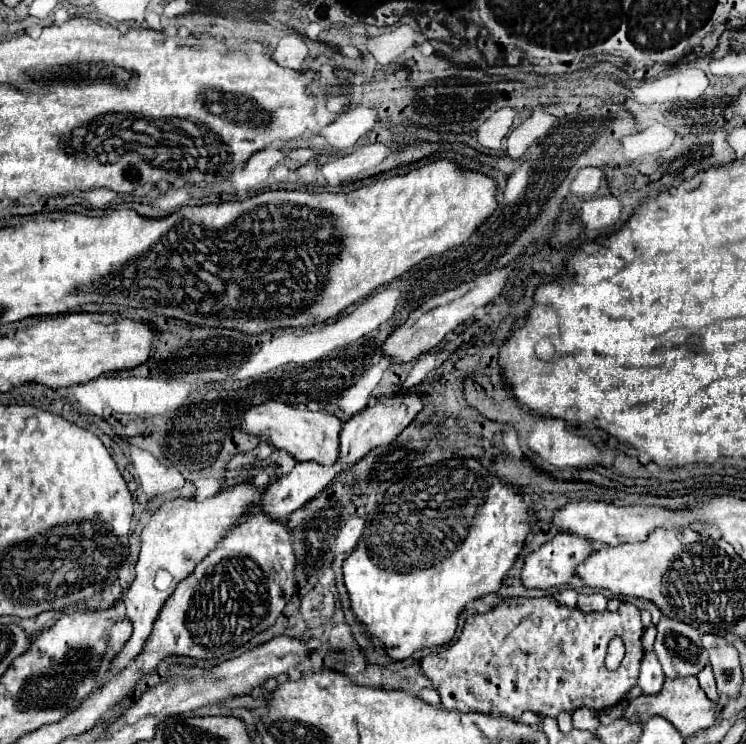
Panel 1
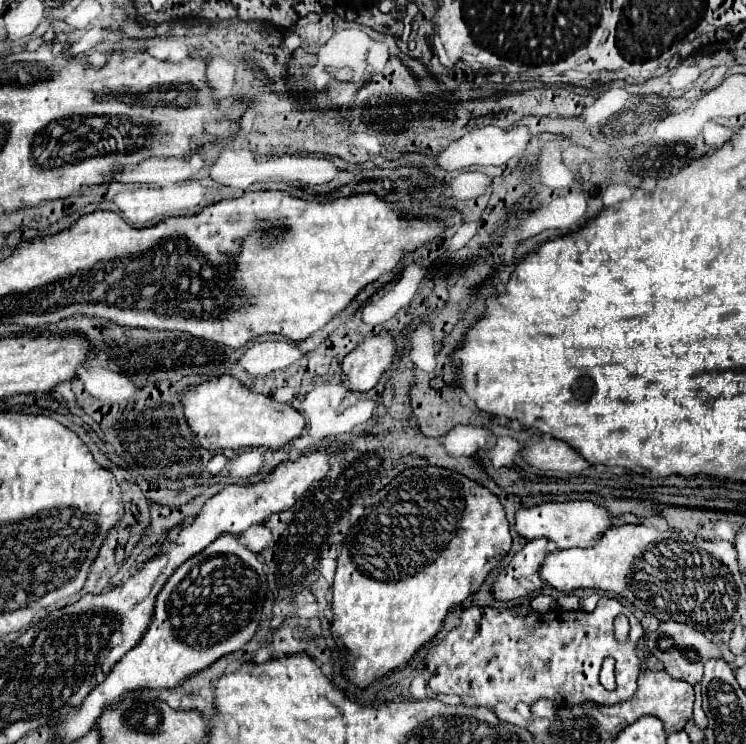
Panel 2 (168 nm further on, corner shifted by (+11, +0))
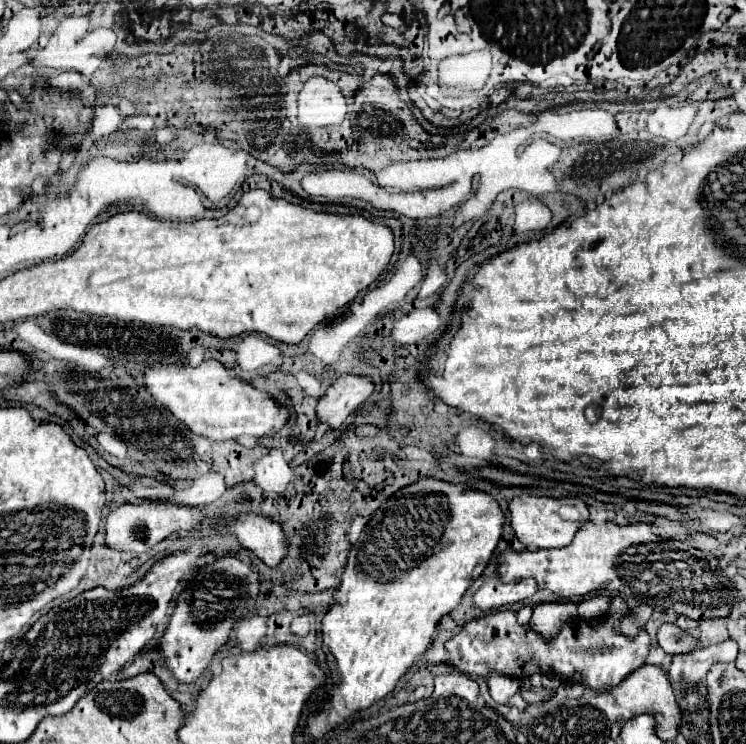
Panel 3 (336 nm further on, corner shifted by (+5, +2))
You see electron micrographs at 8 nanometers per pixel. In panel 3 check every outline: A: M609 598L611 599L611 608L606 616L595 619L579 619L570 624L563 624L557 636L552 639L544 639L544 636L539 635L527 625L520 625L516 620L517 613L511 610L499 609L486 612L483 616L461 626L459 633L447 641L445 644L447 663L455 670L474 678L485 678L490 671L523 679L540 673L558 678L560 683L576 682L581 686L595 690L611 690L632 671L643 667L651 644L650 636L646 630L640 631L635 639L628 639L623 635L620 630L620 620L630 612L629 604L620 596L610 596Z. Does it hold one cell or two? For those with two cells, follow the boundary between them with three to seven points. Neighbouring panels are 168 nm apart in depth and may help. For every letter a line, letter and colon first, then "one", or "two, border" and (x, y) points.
A: one

